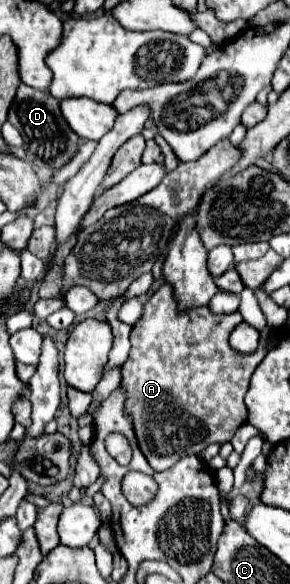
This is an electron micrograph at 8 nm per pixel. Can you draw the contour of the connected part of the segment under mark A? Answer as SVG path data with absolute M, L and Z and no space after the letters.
M163 284L147 302L141 320L133 326L131 332L131 352L127 362L123 364L123 382L129 388L129 414L133 416L133 426L137 432L137 440L145 458L151 462L155 472L163 472L171 468L177 460L189 454L199 454L213 442L229 442L233 432L247 422L245 394L249 390L249 380L253 368L265 358L265 352L273 346L271 334L273 330L265 330L259 342L257 352L253 354L237 354L229 348L229 334L241 323L243 318L239 312L235 314L215 314L209 306L195 306L181 310L173 296L173 286Z

